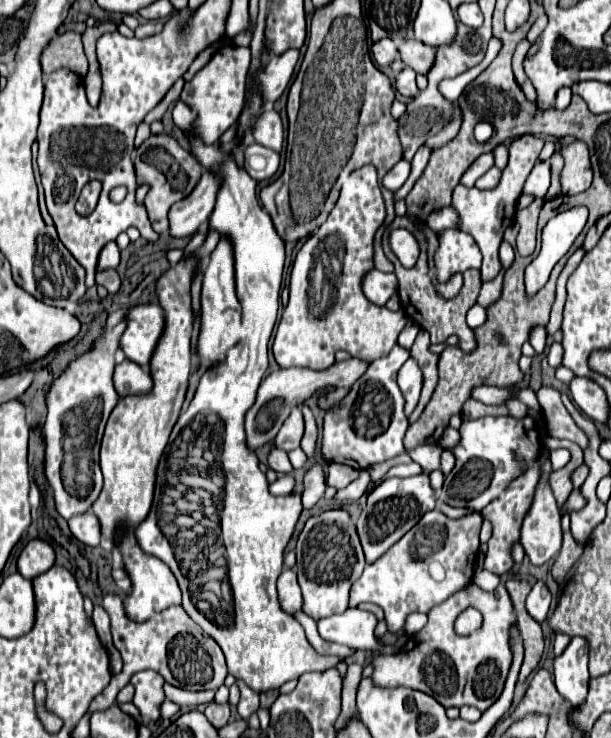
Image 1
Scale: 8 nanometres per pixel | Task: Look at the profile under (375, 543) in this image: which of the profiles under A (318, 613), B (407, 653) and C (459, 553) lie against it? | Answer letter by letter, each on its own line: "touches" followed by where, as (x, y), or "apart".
A: touches (360, 541)
B: apart
C: touches (401, 536)

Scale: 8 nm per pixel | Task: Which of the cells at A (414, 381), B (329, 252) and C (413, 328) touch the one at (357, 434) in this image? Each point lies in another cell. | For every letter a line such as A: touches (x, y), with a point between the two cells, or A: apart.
A: touches (400, 389)
B: touches (384, 355)
C: touches (401, 346)

